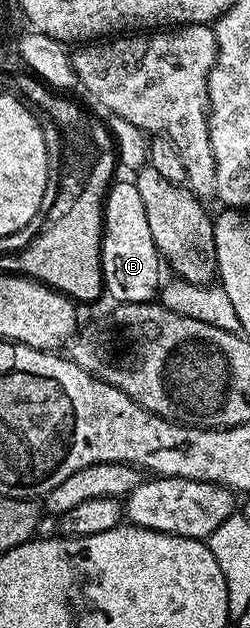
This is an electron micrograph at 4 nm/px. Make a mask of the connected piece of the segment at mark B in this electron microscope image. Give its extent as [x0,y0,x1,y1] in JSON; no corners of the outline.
[100,179,162,304]

